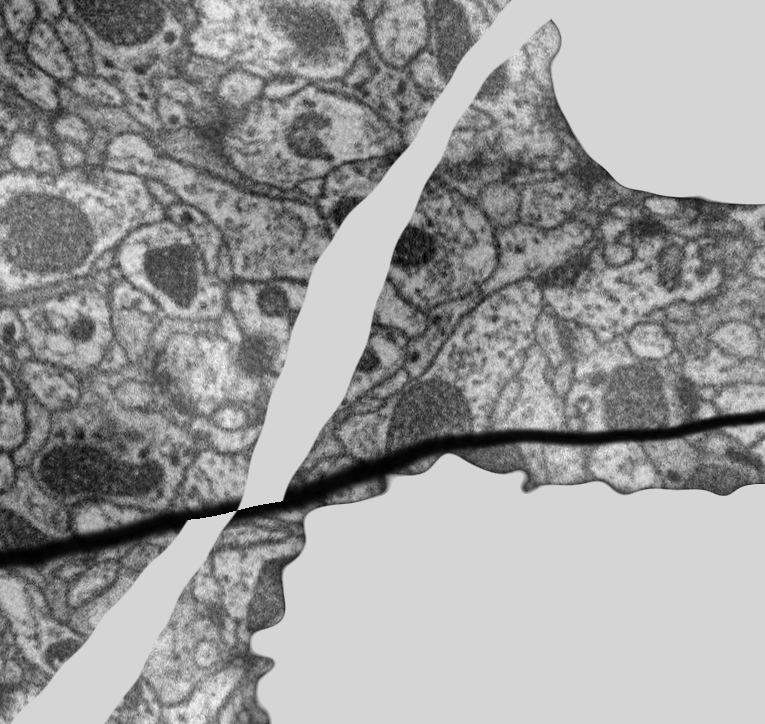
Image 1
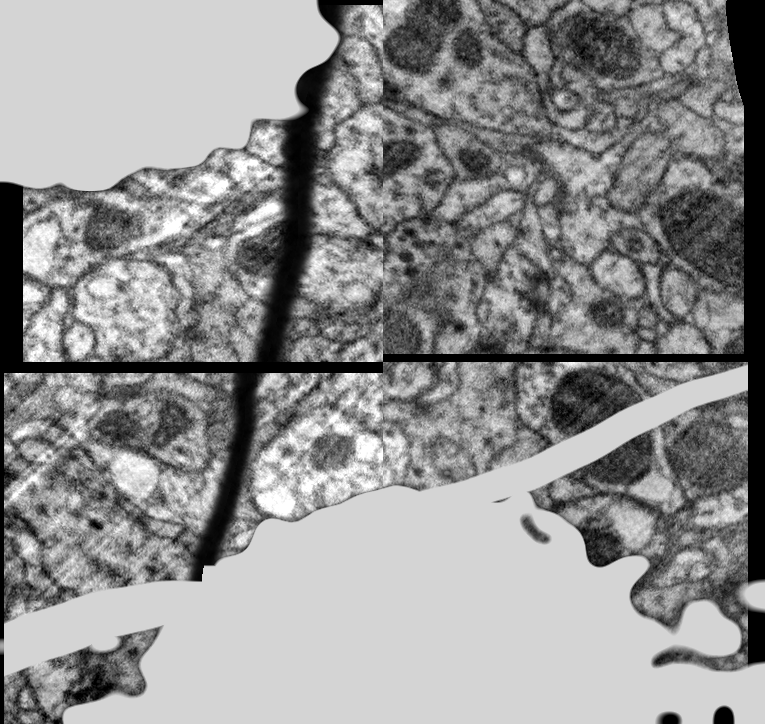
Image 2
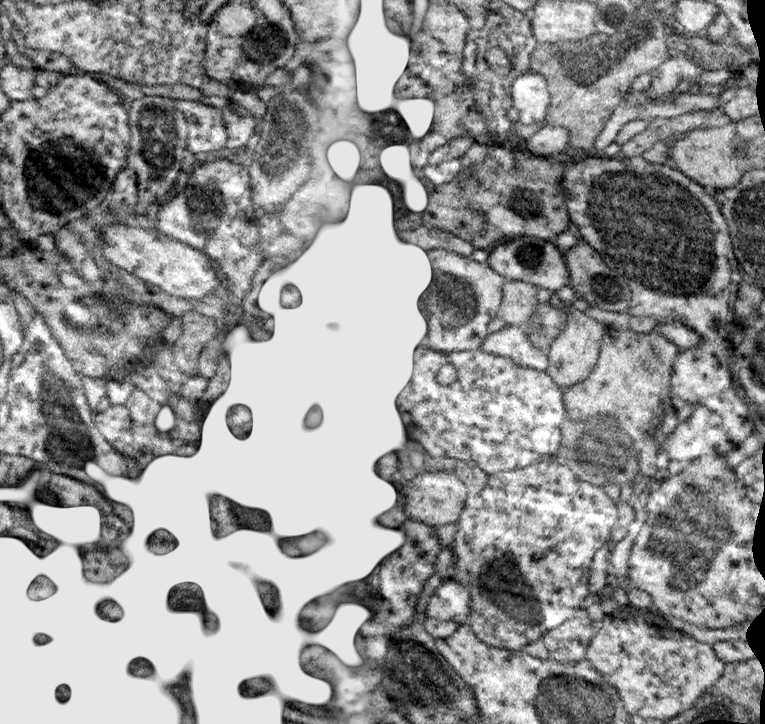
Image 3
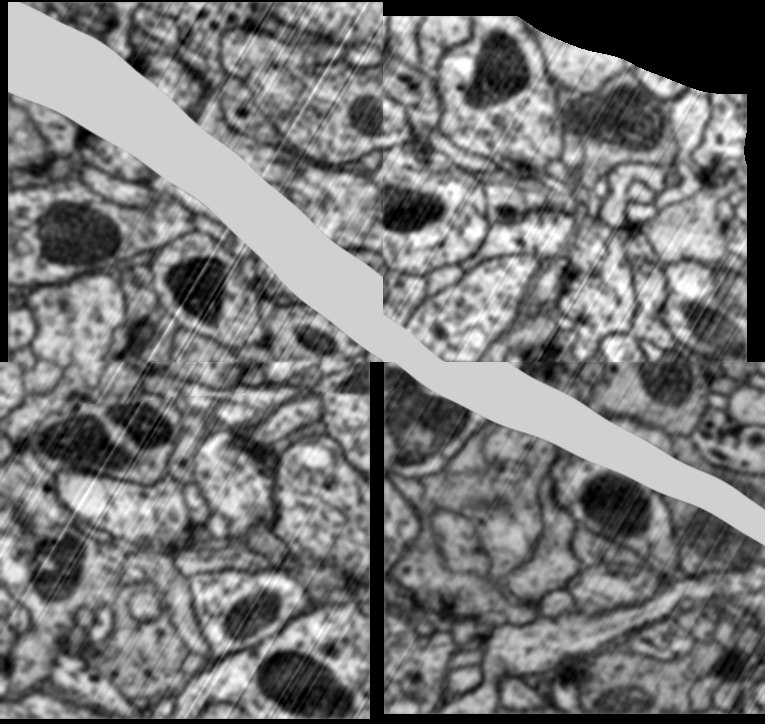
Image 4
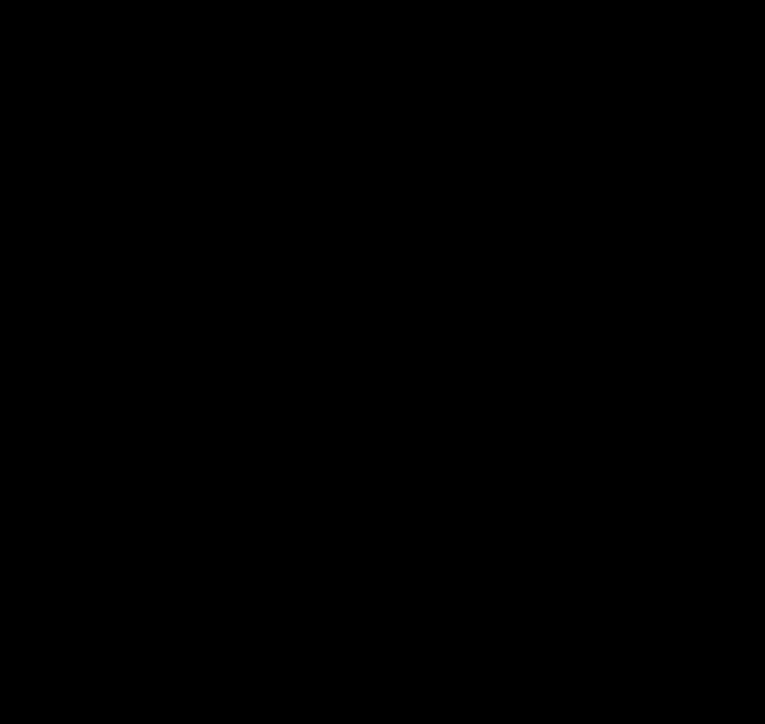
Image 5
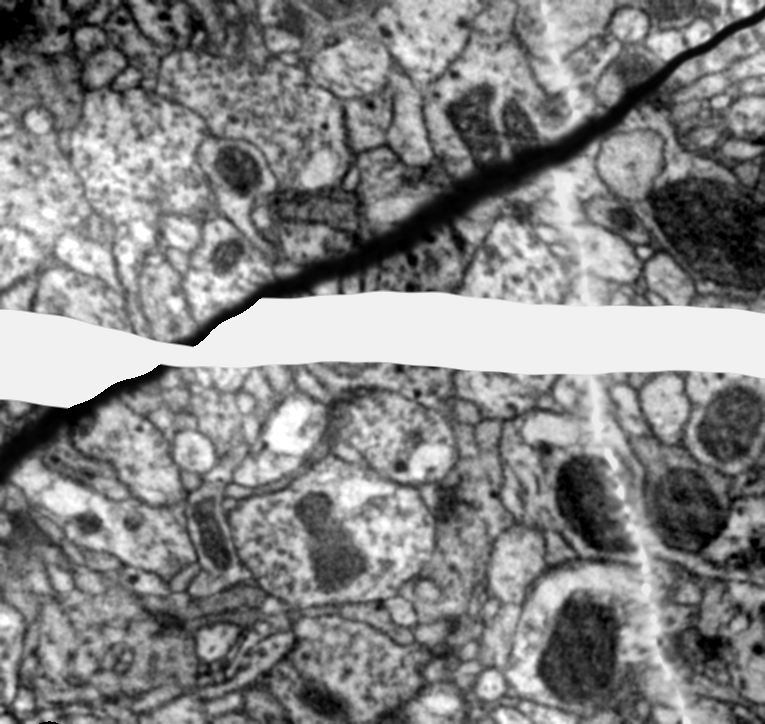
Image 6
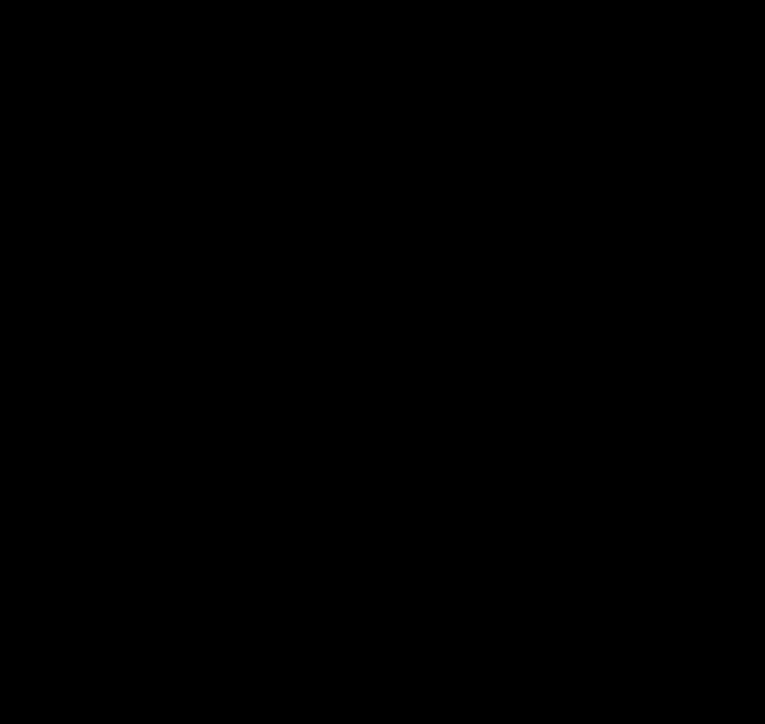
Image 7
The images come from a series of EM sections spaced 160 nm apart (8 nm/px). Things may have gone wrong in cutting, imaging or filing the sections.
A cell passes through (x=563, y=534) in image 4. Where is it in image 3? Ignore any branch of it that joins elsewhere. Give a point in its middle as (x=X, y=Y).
(x=436, y=499)

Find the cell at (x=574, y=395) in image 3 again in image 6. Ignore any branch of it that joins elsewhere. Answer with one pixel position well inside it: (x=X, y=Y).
(x=734, y=408)

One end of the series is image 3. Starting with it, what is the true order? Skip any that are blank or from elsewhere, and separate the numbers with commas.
3, 6, 2, 4, 1

